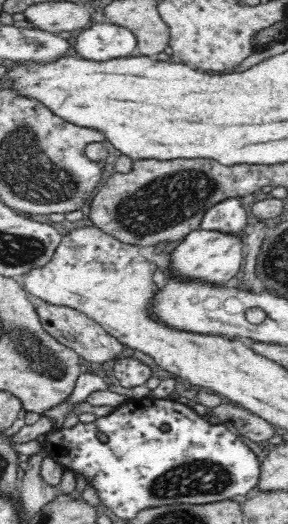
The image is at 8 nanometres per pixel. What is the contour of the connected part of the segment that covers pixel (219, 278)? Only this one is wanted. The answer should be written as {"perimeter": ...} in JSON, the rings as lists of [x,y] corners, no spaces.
{"perimeter":[[[193,230],[184,237],[183,242],[174,248],[169,258],[169,269],[165,275],[177,274],[184,279],[194,279],[214,283],[214,285],[227,284],[236,277],[242,268],[243,235],[221,230]]]}

